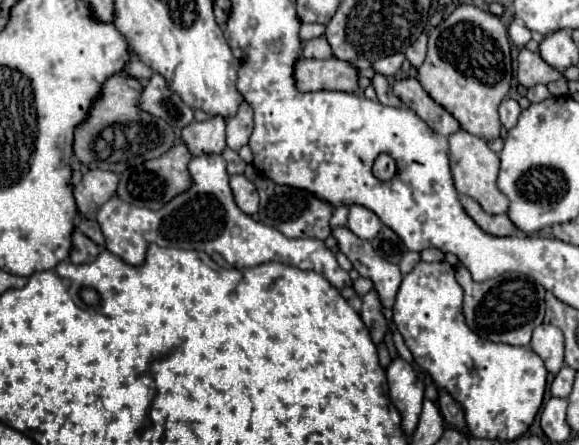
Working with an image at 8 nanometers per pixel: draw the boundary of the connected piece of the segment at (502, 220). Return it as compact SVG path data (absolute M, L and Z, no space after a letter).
M460 196L460 204L466 210L466 214L490 236L512 236L516 232L516 226L510 222L506 214L486 214L480 204L476 204L470 196Z

